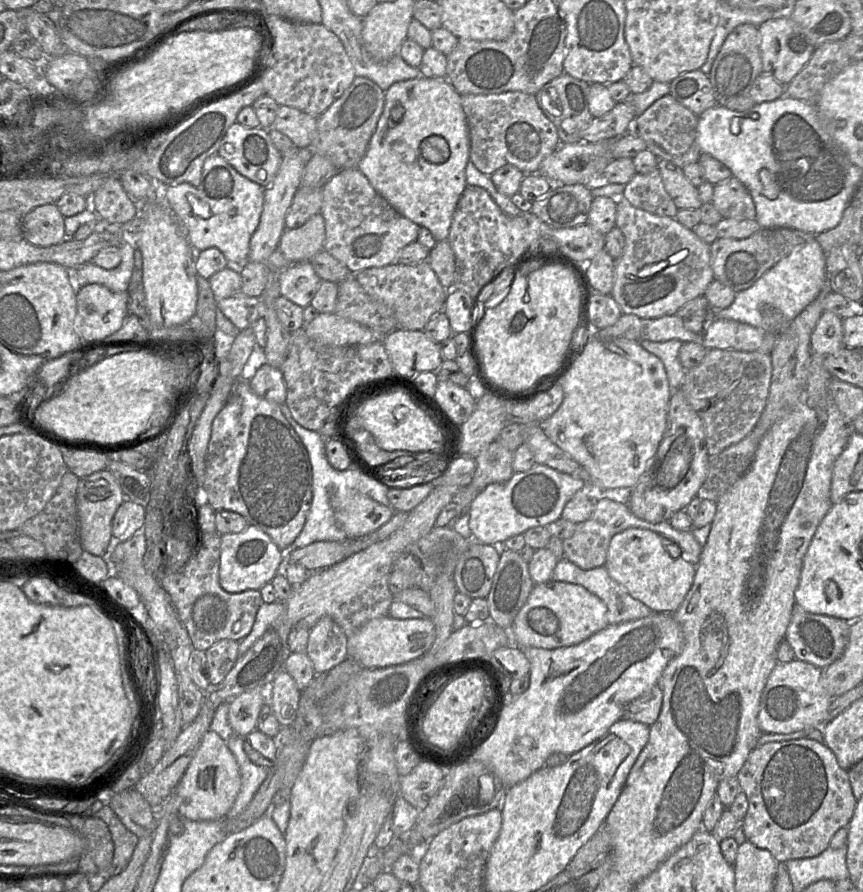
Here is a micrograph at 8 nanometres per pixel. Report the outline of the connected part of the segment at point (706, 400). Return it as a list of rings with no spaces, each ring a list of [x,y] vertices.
[[[717,348],[708,349],[703,361],[686,371],[679,389],[703,421],[710,457],[738,443],[752,431],[765,408],[771,376],[770,354]]]

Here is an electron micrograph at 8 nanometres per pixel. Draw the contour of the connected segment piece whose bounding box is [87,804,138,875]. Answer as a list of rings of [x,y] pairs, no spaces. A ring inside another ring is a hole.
[[[108,804],[87,817],[100,819],[106,824],[114,846],[112,859],[114,875],[118,875],[128,864],[138,843],[138,837],[125,827]]]

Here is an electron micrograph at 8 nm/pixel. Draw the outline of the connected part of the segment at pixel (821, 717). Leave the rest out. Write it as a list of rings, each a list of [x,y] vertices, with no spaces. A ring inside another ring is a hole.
[[[796,658],[788,663],[778,662],[761,695],[759,727],[762,733],[779,734],[823,727],[832,698],[822,684],[822,669]]]

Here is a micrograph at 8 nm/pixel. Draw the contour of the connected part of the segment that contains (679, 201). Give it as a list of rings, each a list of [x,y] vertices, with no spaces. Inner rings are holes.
[[[661,159],[658,169],[664,188],[678,209],[698,209],[702,206],[698,187],[686,178],[682,168],[669,160]]]

